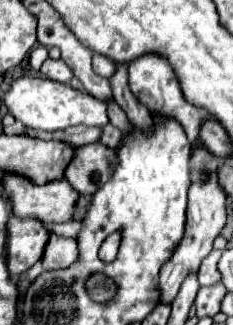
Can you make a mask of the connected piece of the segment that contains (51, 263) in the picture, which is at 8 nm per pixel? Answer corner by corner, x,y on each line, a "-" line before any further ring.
48,232
48,234
50,234
50,238
48,238
48,244
44,248
44,256
42,256
44,270
56,270
56,268
70,266
78,256
76,240
58,236
54,232

